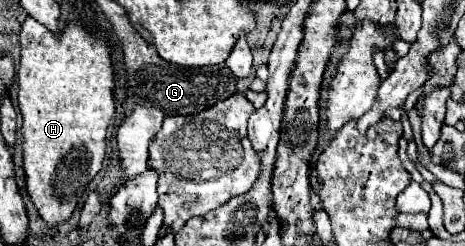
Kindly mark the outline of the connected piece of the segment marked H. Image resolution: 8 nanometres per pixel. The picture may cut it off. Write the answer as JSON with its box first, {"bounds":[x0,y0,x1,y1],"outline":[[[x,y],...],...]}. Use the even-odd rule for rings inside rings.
{"bounds":[18,17,114,225],"outline":[[[26,17],[20,31],[18,105],[22,111],[22,151],[26,191],[46,225],[70,221],[88,183],[102,169],[106,157],[106,131],[114,115],[114,75],[110,49],[104,41],[70,23],[60,39]],[[24,29],[40,29],[42,37],[24,39]],[[24,45],[30,45],[24,46]]]}

